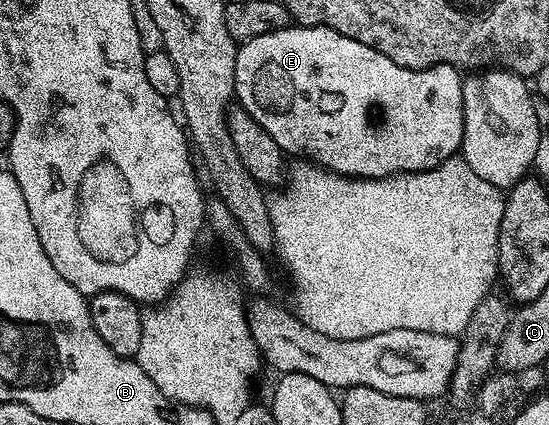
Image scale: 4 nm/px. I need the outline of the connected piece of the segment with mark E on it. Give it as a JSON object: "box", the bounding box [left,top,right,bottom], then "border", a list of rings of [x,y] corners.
{"box":[234,25,464,179],"border":[[[291,25],[264,33],[264,37],[252,37],[252,41],[238,47],[236,57],[236,73],[234,74],[234,89],[237,102],[251,115],[256,122],[280,145],[287,156],[305,157],[309,162],[334,171],[337,175],[349,175],[355,179],[383,179],[389,175],[407,175],[409,171],[427,171],[439,165],[446,159],[455,158],[459,154],[464,133],[464,113],[462,112],[462,84],[464,82],[459,68],[440,65],[425,67],[423,71],[413,71],[411,67],[396,65],[384,53],[372,49],[368,45],[360,45],[360,41],[352,41],[352,37],[344,37],[327,27],[300,27]]]}

